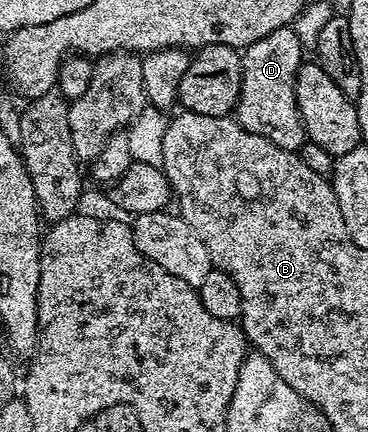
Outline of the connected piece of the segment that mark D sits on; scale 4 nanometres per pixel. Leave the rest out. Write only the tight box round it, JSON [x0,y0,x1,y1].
[234,25,306,152]

